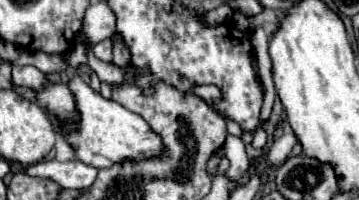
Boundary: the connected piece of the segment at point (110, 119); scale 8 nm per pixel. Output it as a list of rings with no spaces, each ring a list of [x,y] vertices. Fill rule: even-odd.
[[[82,77],[70,79],[68,87],[76,97],[76,109],[80,113],[80,121],[64,127],[58,125],[54,119],[52,123],[54,123],[54,129],[72,145],[76,157],[82,163],[88,163],[98,169],[106,169],[126,159],[146,161],[146,159],[158,159],[164,155],[164,143],[160,135],[156,135],[140,115],[128,111],[126,107],[122,107],[112,99],[104,99],[100,93],[92,91],[90,85],[82,81]]]

